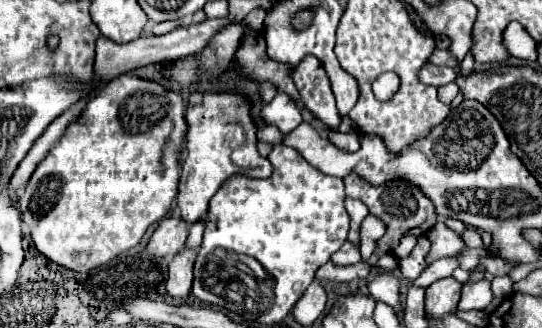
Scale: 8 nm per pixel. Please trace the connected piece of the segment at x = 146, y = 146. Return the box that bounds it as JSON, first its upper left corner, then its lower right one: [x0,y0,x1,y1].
[18,75,186,273]

